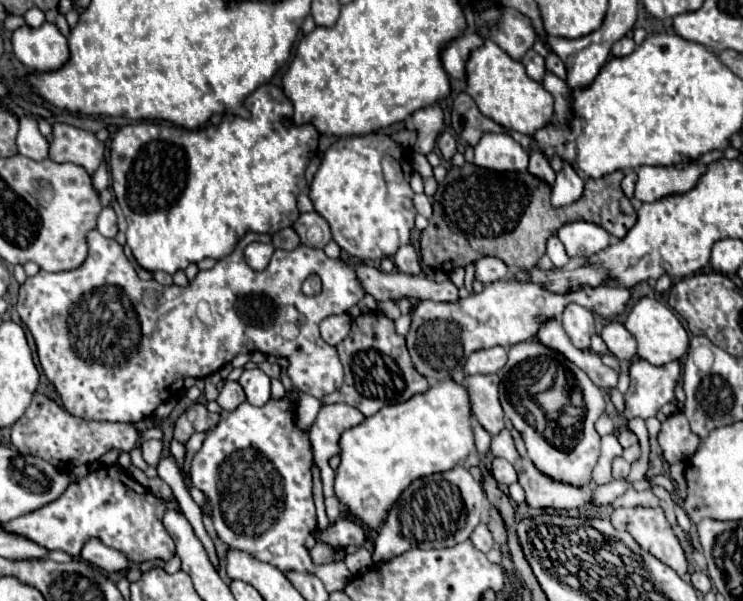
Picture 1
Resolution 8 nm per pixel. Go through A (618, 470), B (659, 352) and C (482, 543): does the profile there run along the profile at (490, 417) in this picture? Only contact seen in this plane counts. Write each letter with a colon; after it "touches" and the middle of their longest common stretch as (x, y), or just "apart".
A: apart
B: apart
C: apart

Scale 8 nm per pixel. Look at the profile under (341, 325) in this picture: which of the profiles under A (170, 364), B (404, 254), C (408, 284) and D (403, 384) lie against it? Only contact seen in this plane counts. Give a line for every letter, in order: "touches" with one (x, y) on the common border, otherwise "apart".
A: touches (320, 332)
B: apart
C: apart
D: touches (348, 333)

